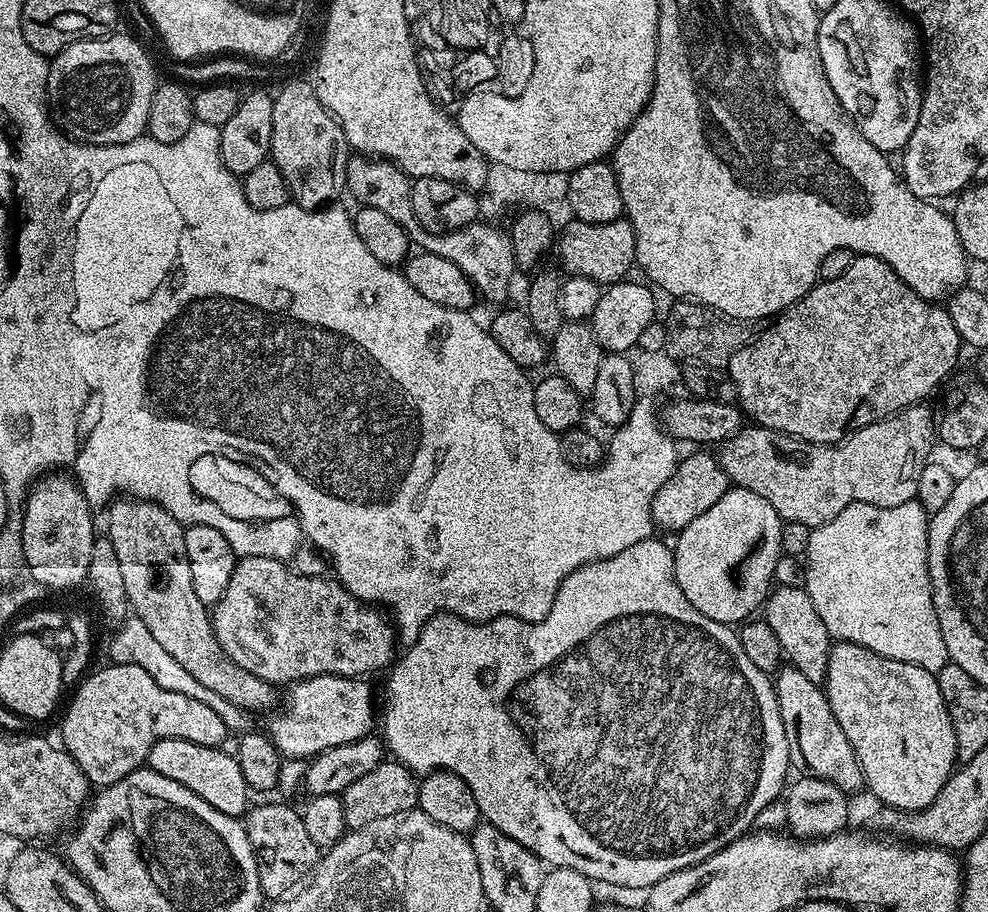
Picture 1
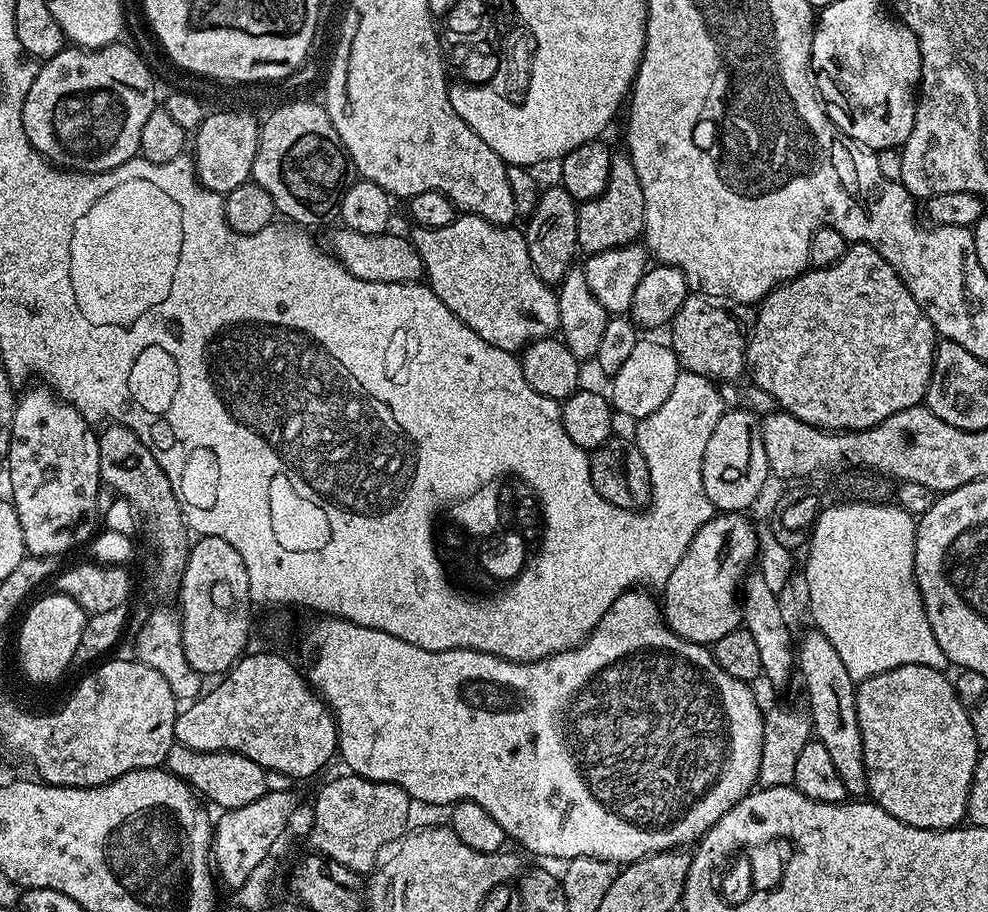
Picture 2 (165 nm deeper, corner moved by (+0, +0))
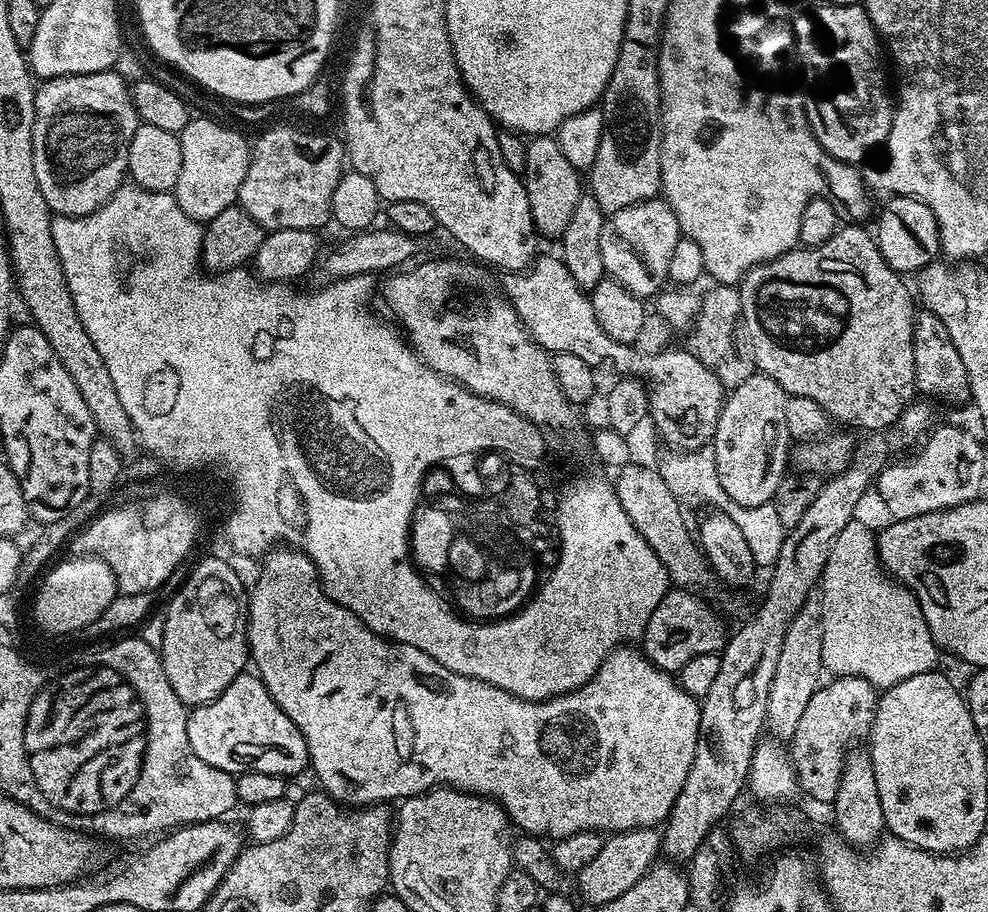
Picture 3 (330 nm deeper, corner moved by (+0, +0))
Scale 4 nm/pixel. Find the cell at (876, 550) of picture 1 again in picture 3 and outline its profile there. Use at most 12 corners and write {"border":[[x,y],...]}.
{"border":[[864,524],[818,585],[822,664],[877,690],[937,667],[916,595]]}

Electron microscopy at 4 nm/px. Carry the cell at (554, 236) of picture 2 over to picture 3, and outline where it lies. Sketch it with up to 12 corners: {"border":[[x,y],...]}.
{"border":[[553,135],[527,143],[531,220],[558,238],[584,194]]}

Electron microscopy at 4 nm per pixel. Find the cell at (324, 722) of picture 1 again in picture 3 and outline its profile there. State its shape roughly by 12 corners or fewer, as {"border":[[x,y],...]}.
{"border":[[248,670],[189,711],[202,762],[291,778],[306,738]]}

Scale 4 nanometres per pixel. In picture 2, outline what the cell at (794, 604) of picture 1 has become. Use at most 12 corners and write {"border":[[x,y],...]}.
{"border":[[826,634],[799,637],[815,739],[848,796],[868,796],[857,681]]}

